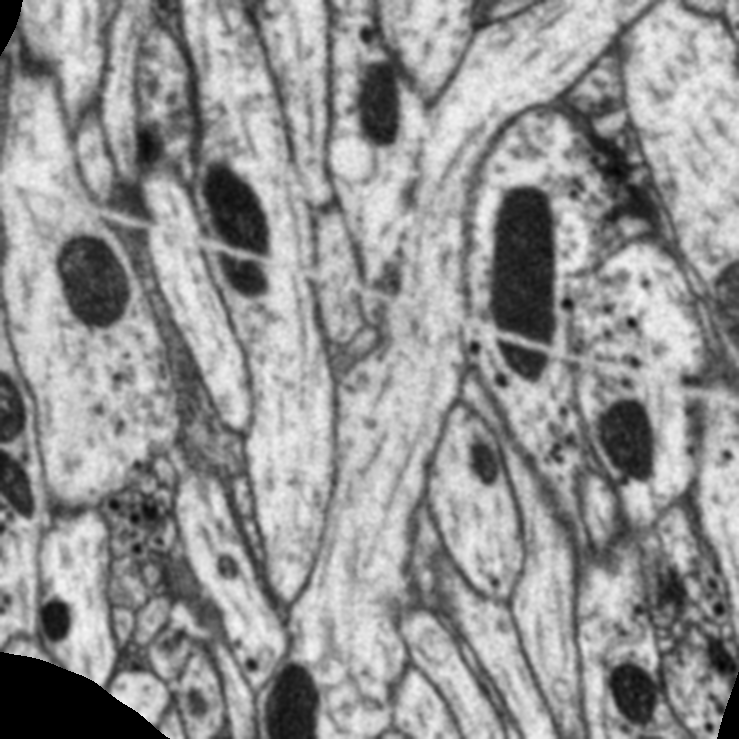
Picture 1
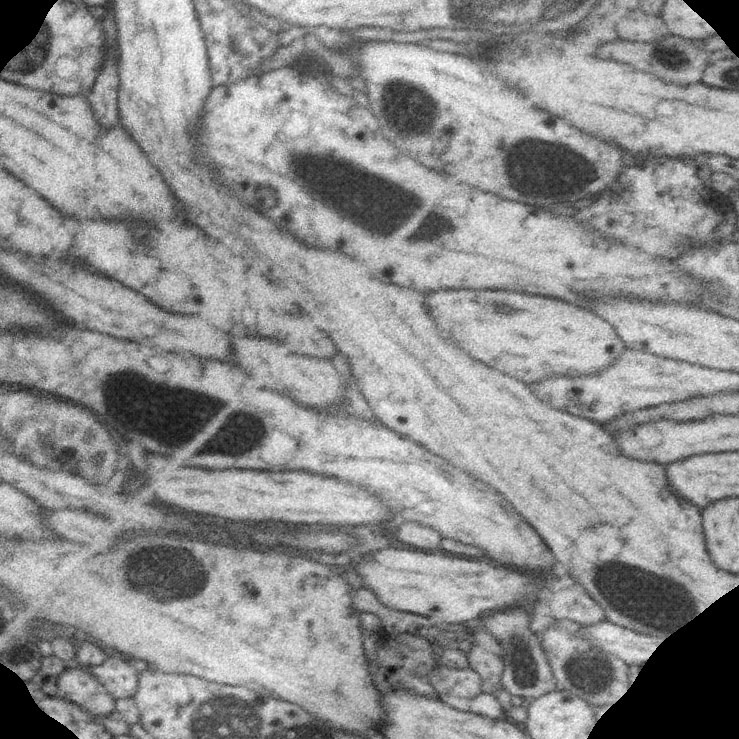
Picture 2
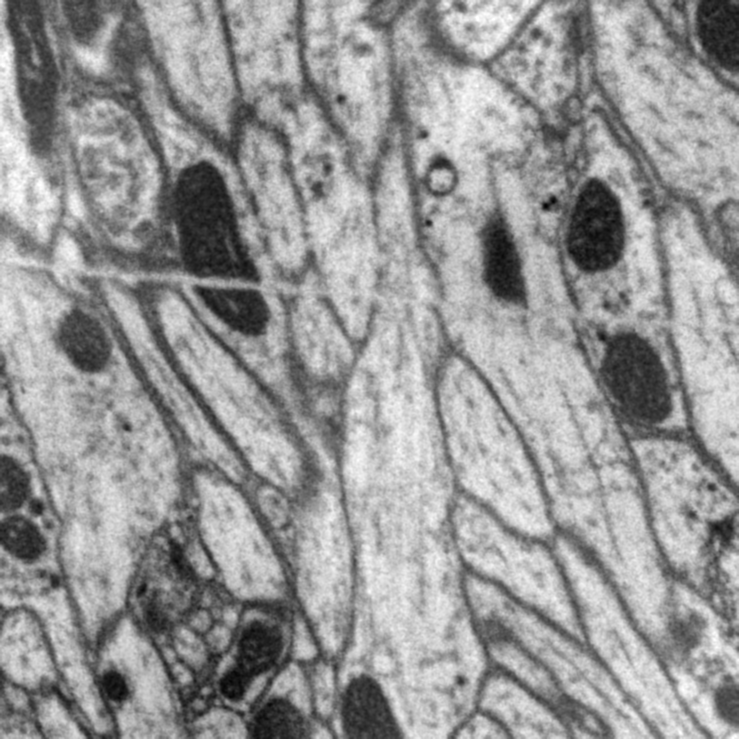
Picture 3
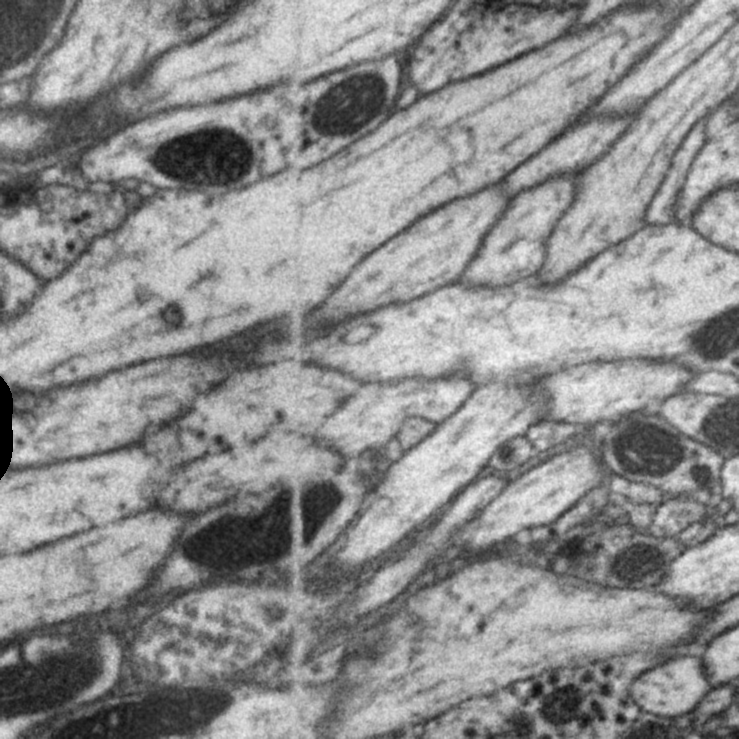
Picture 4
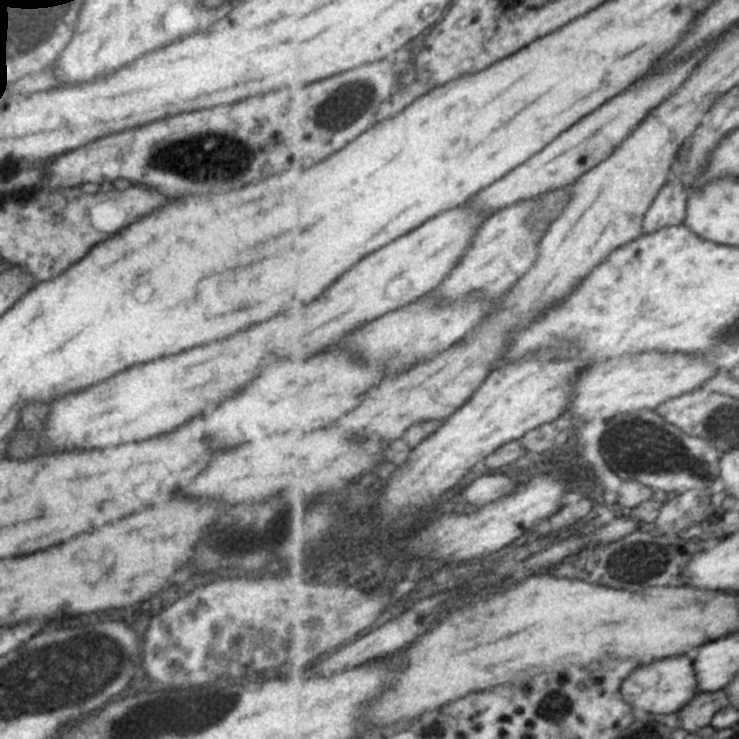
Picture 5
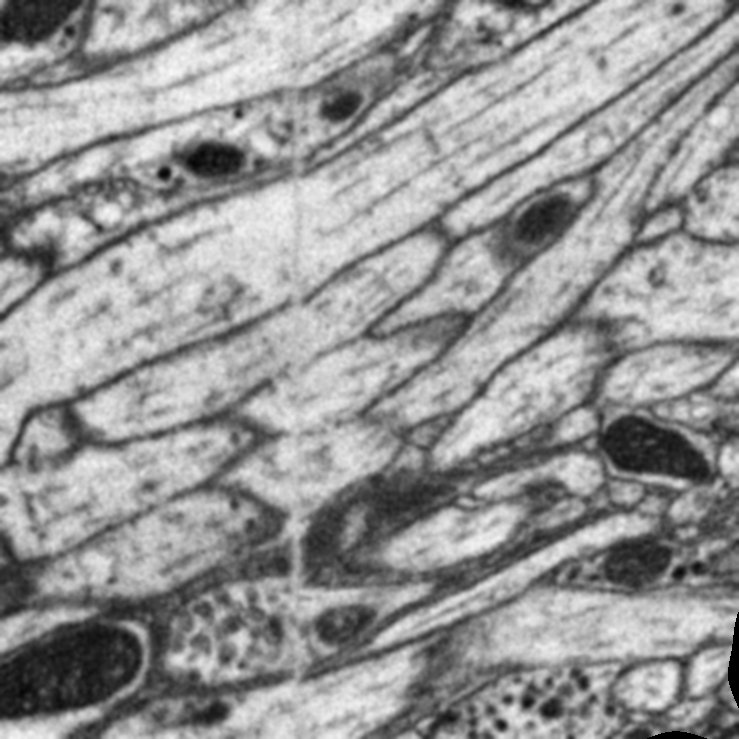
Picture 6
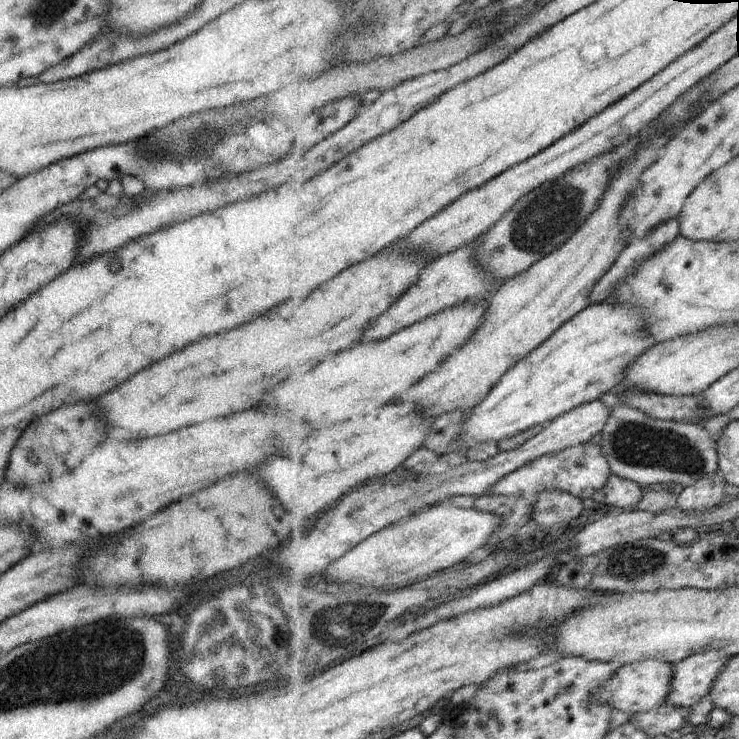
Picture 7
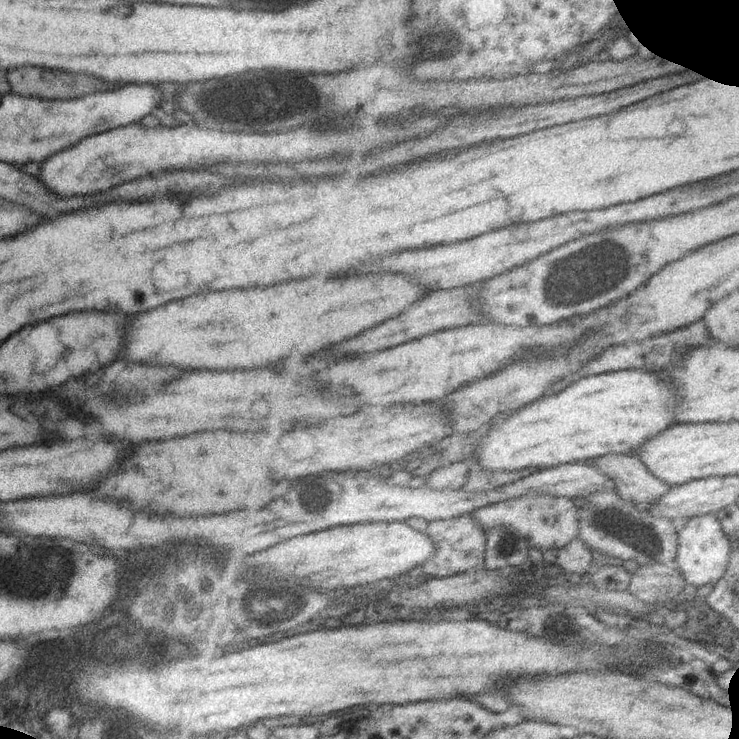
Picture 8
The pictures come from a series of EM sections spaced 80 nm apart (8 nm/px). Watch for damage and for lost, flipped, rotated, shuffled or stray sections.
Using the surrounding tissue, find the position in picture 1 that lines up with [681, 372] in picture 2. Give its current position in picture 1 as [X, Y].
[511, 648]

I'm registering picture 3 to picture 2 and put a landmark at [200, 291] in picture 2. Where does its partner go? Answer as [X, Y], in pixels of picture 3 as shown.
[323, 189]

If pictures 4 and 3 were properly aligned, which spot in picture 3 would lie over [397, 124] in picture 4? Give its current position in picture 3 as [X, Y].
[611, 419]

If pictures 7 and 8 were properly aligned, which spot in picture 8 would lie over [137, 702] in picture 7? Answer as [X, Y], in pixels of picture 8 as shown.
[51, 621]

